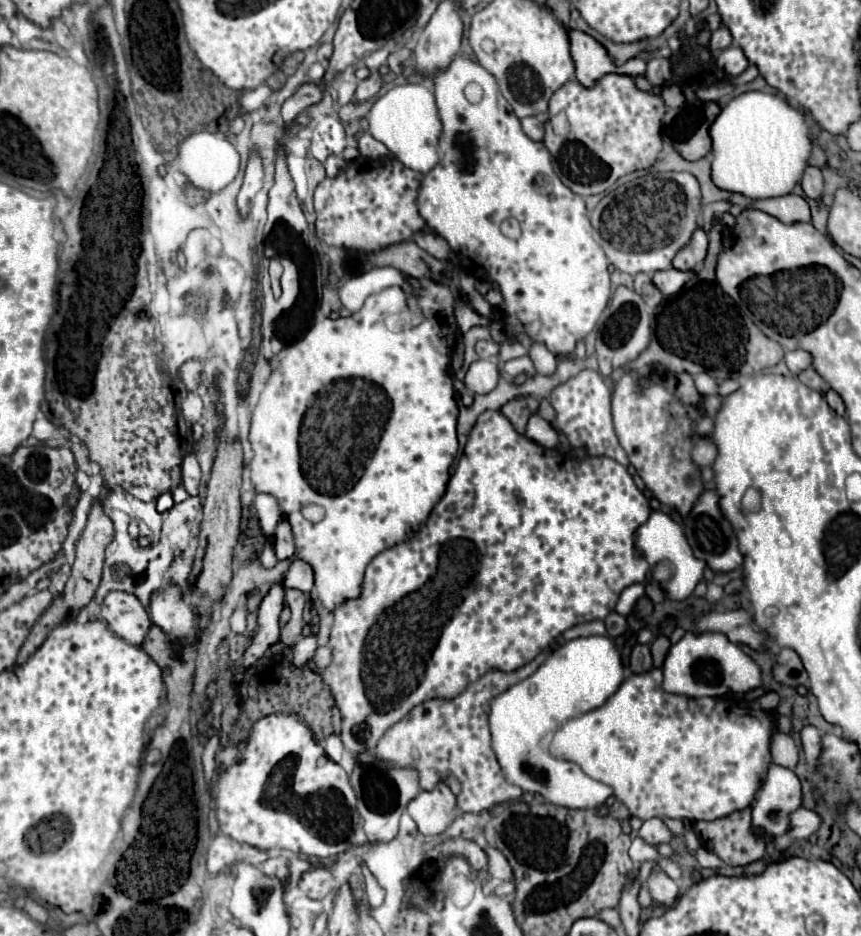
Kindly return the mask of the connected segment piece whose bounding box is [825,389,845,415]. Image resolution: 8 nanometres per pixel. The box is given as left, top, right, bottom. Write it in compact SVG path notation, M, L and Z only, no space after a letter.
M829 389L827 393L825 393L825 399L827 399L827 403L829 403L829 407L833 407L839 415L845 415L845 405L843 405L843 399L833 391L833 389Z

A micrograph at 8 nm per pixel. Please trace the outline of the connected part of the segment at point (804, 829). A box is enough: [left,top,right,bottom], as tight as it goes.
[787,809,821,839]

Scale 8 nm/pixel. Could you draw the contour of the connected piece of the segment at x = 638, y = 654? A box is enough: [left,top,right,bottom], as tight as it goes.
[631,645,653,673]

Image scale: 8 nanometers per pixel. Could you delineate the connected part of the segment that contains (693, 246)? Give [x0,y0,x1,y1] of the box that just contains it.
[673,227,707,271]

